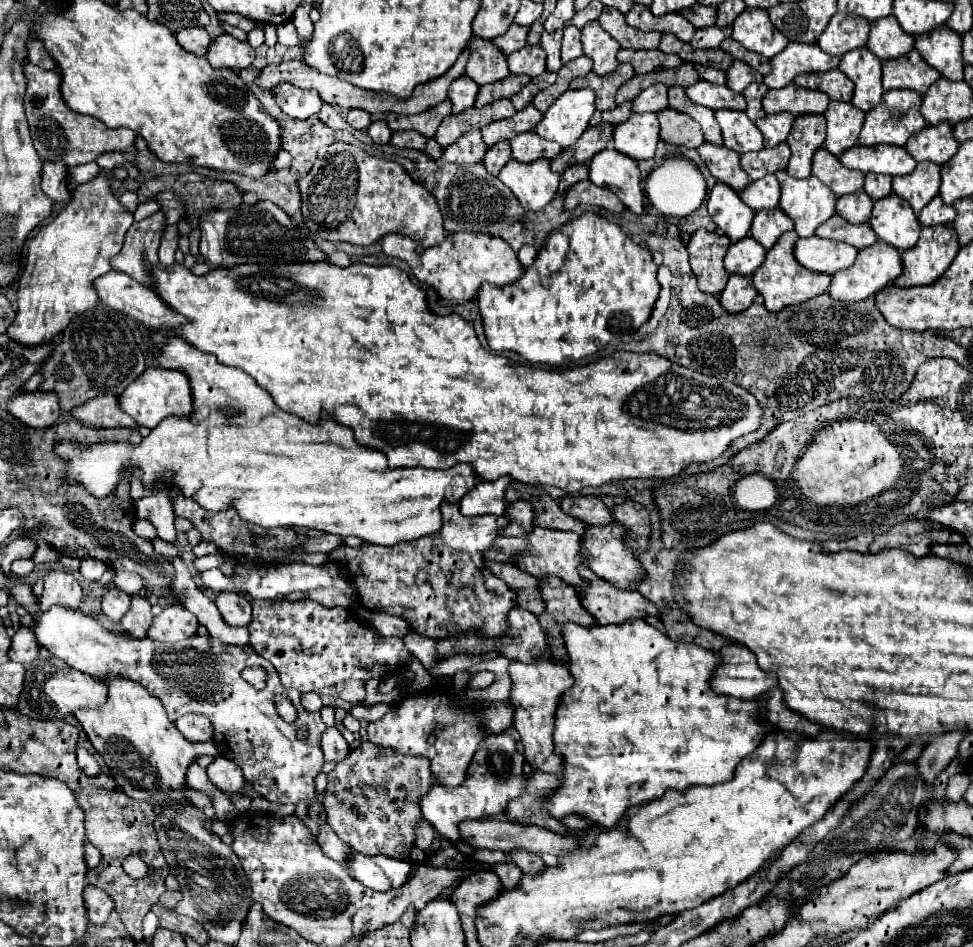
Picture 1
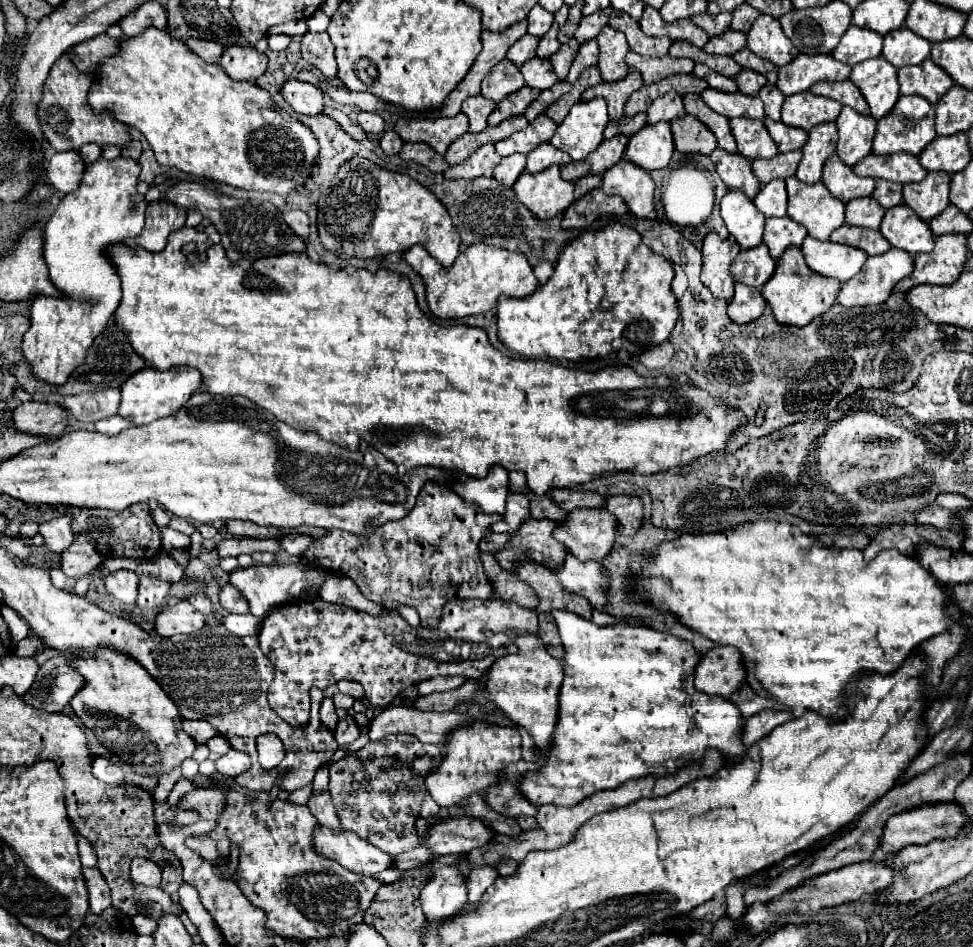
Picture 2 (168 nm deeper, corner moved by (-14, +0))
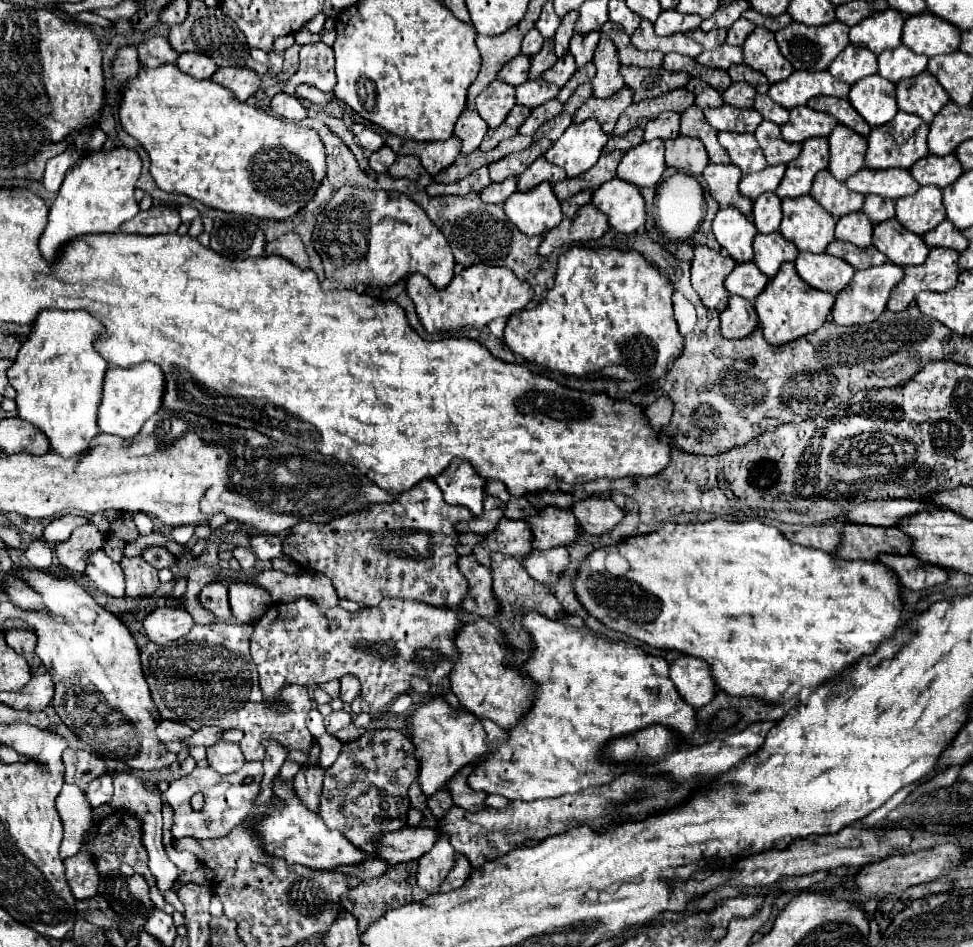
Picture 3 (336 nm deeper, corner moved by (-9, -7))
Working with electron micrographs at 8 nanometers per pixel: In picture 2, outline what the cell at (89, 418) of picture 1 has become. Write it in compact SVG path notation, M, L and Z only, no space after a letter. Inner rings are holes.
M119 390L81 392L75 396L61 396L55 402L65 406L79 422L97 422L117 414L121 394Z

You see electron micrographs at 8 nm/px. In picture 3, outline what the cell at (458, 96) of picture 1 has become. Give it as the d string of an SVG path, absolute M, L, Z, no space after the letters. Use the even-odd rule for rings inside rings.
M470 111L466 115L462 115L462 119L458 119L456 123L456 129L454 129L454 135L462 141L462 153L468 155L472 151L476 151L486 135L488 127L486 127L486 121L480 119L480 115L476 111Z

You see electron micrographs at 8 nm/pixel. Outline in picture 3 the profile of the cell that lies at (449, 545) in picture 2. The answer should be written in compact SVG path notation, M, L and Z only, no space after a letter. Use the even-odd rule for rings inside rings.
M422 479L416 487L398 495L398 499L394 497L392 503L376 503L342 517L334 517L328 523L298 523L284 537L282 551L300 567L326 575L334 583L340 599L374 607L384 595L390 595L432 603L436 607L456 607L466 593L466 581L456 567L458 533L454 531L454 523L468 519L472 519L472 515L466 507L450 507L442 499L438 485L432 479Z

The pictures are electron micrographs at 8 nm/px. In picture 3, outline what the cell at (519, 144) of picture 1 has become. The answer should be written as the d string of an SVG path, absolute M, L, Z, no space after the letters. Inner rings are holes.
M538 157L520 177L518 177L518 191L530 191L534 187L538 187L540 183L548 181L548 183L558 183L564 181L566 173L558 167L548 163L544 157Z

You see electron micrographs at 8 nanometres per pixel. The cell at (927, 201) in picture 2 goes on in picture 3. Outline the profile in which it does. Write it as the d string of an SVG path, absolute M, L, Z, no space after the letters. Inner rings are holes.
M920 187L912 197L896 201L896 219L914 235L924 235L944 219L942 191L938 187Z

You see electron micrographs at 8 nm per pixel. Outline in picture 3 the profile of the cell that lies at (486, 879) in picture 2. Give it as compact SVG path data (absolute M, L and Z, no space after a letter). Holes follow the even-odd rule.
M456 855L452 869L448 871L446 879L444 879L442 885L440 885L440 891L452 891L452 889L456 889L456 887L462 887L462 881L468 879L470 871L472 871L472 867L470 867L468 859L466 859L464 855Z

